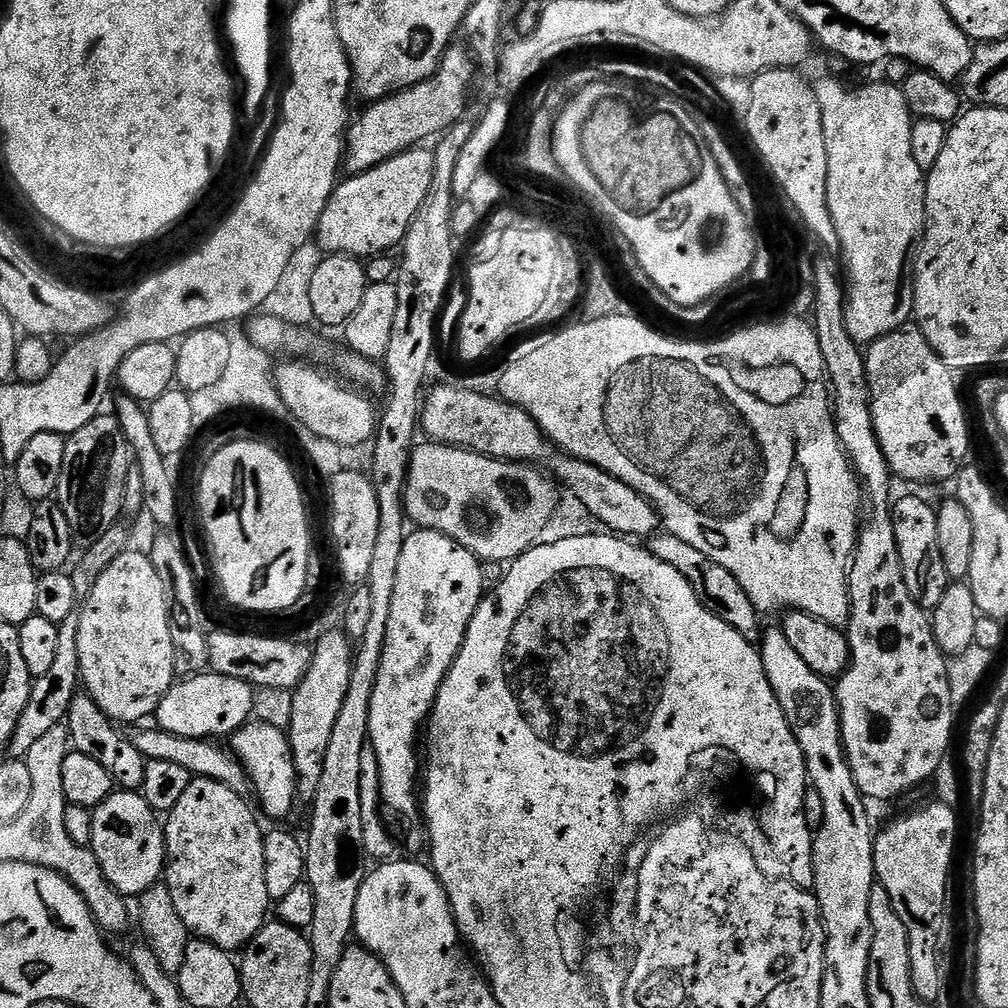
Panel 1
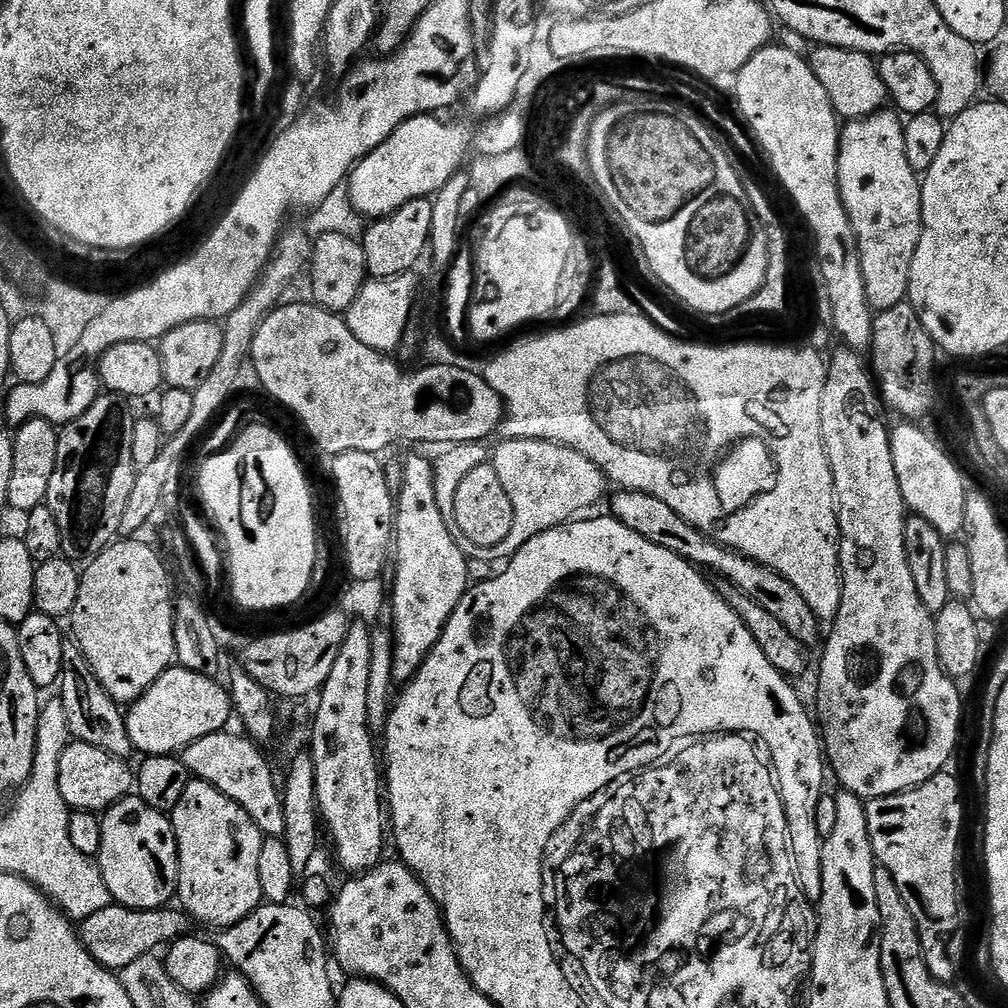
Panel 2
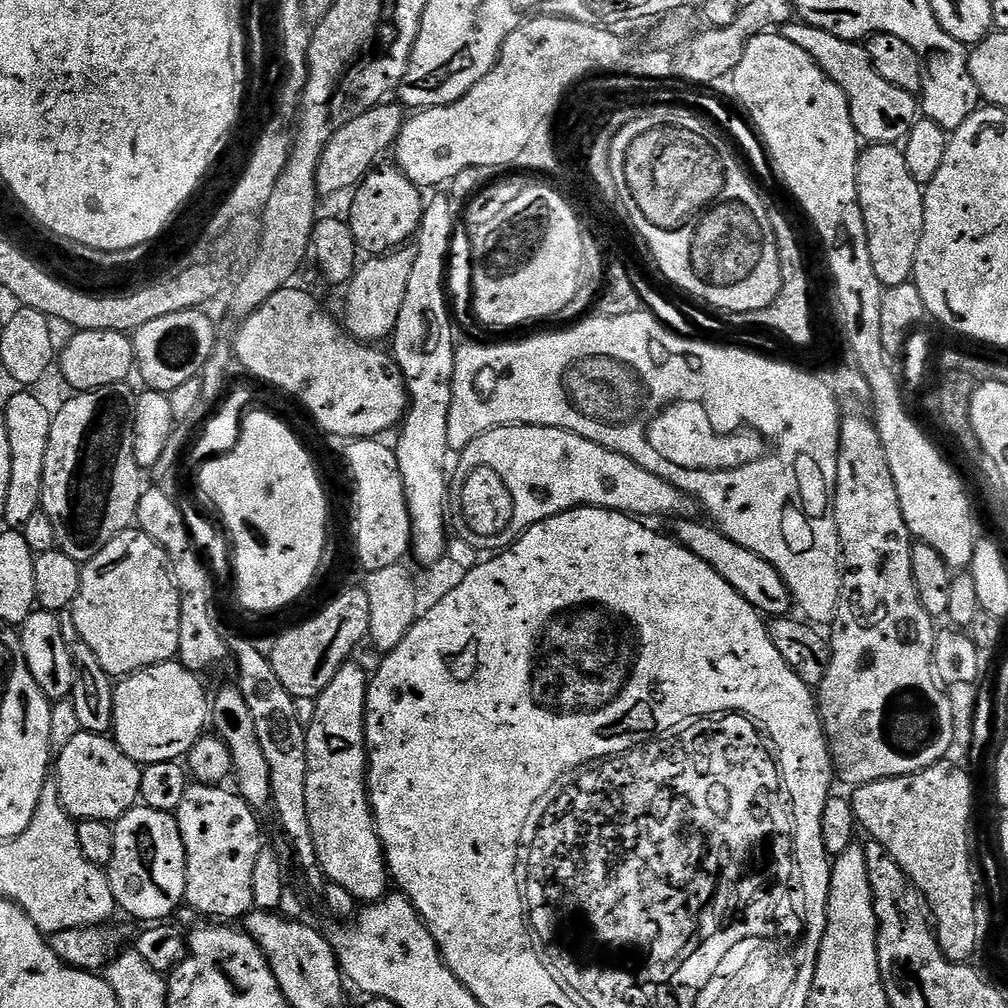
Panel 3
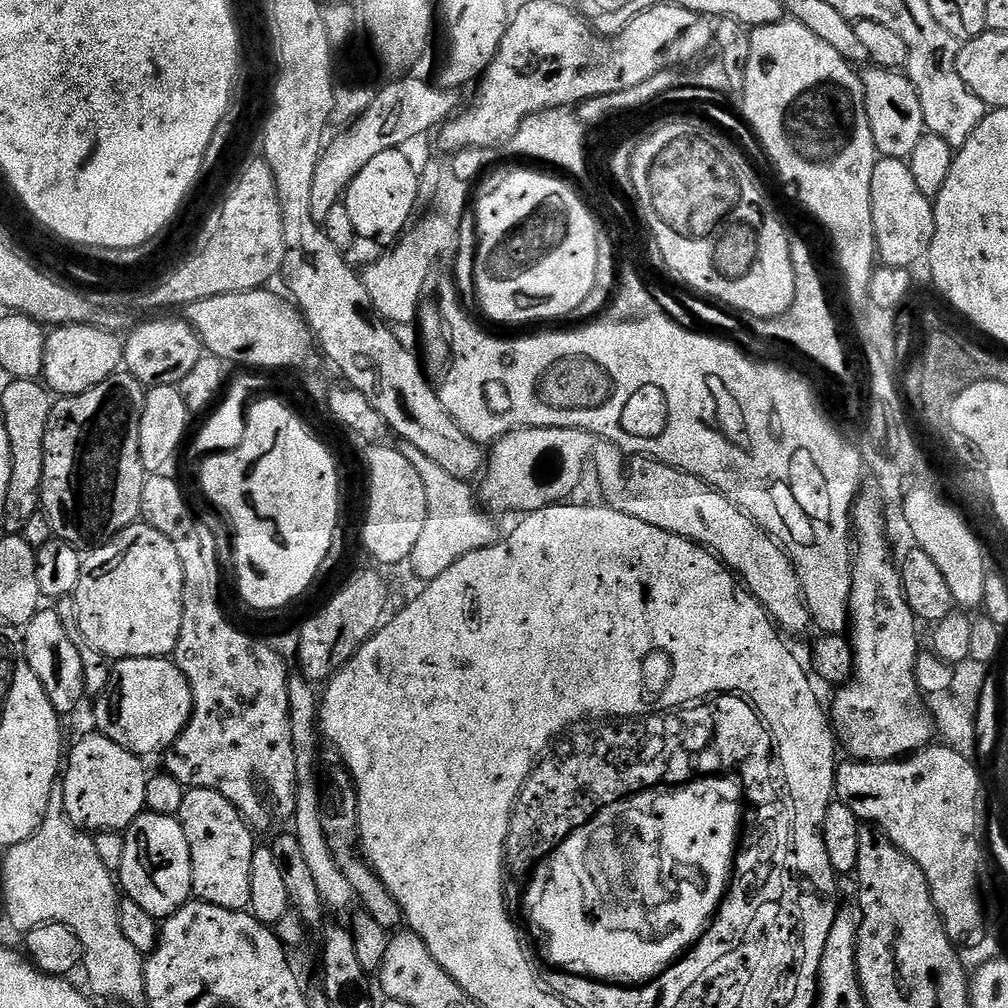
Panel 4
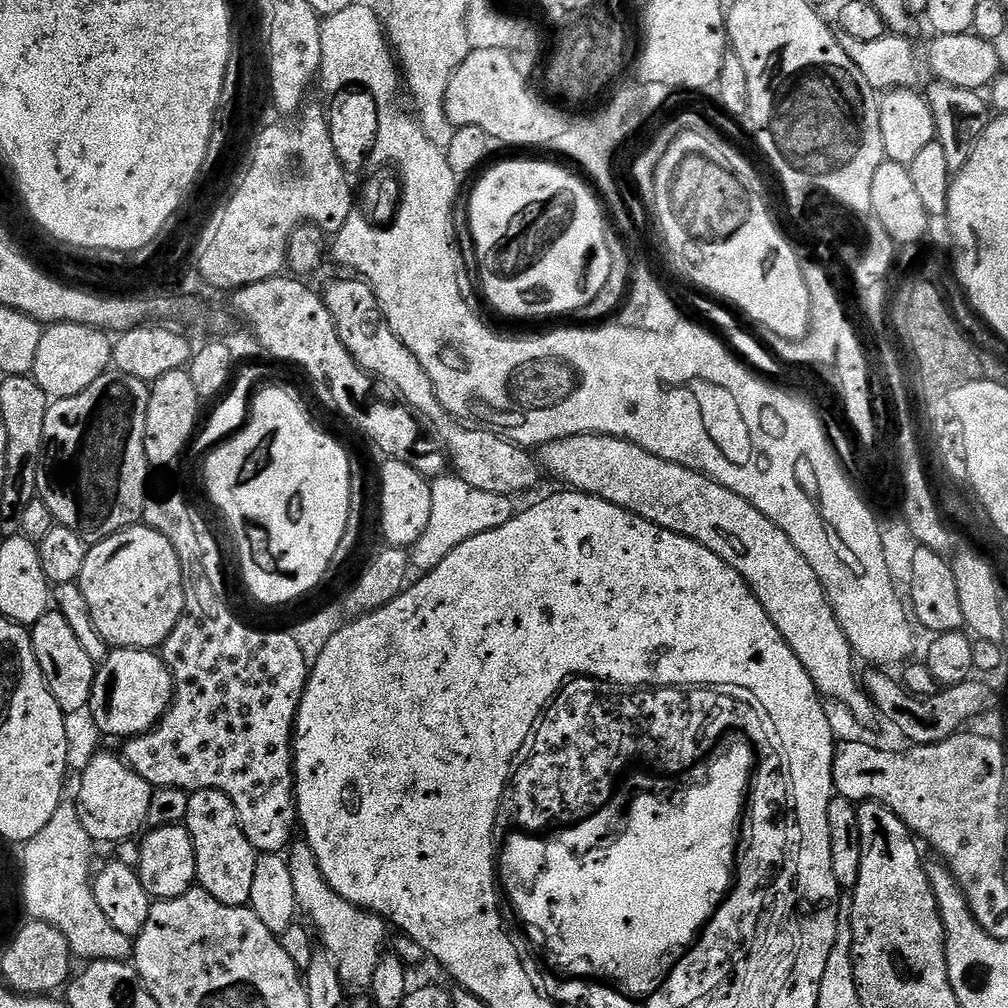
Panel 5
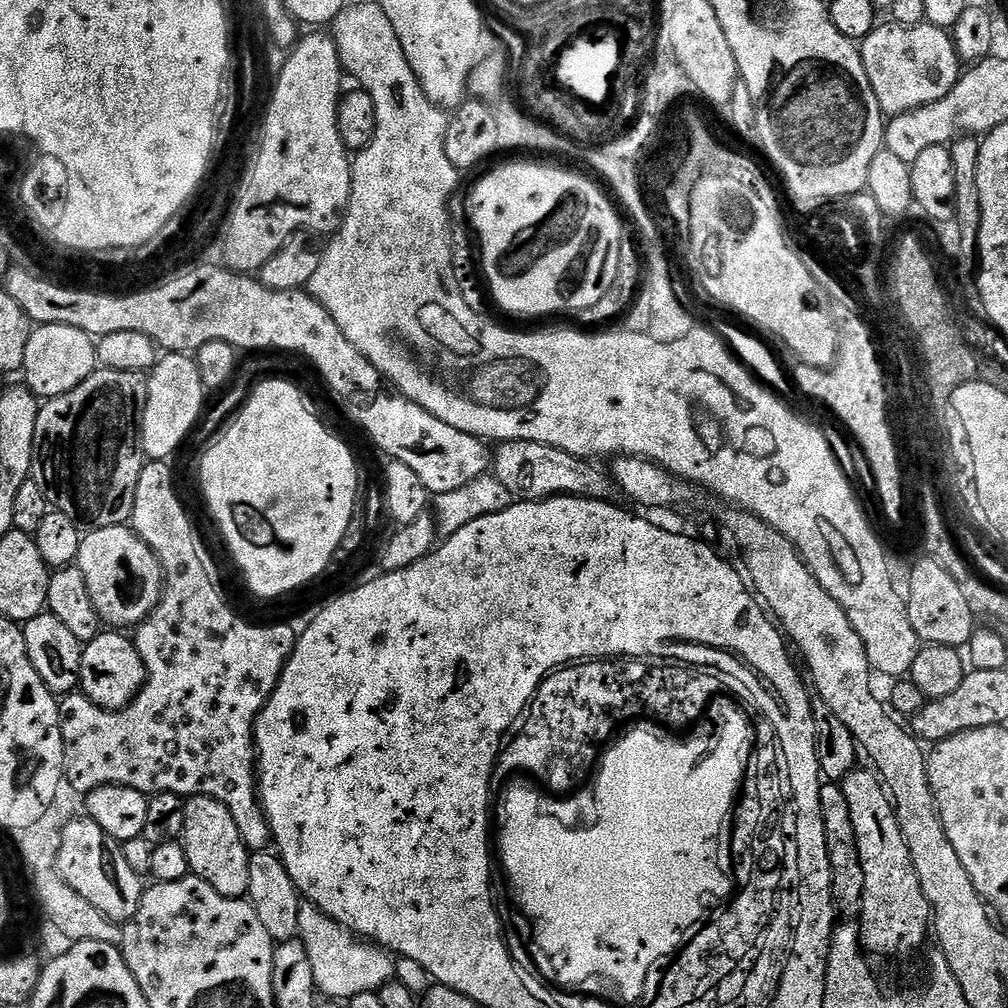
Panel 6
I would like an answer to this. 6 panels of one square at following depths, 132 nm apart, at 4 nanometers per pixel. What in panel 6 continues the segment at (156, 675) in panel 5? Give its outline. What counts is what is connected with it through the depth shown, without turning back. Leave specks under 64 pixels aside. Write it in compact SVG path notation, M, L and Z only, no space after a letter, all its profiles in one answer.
M104 630L82 648L79 691L84 691L95 707L109 712L119 712L120 709L127 708L148 678L135 643L124 636L127 635L120 630Z

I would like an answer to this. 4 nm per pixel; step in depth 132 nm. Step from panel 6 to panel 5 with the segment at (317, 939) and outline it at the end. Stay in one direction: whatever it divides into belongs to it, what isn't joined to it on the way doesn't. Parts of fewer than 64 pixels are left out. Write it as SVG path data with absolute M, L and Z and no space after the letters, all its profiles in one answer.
M302 838L293 841L286 856L293 876L297 907L310 918L321 947L336 963L339 976L345 985L369 987L374 967L383 953L388 933L387 921L374 912L356 907L335 891L321 872L314 852Z

